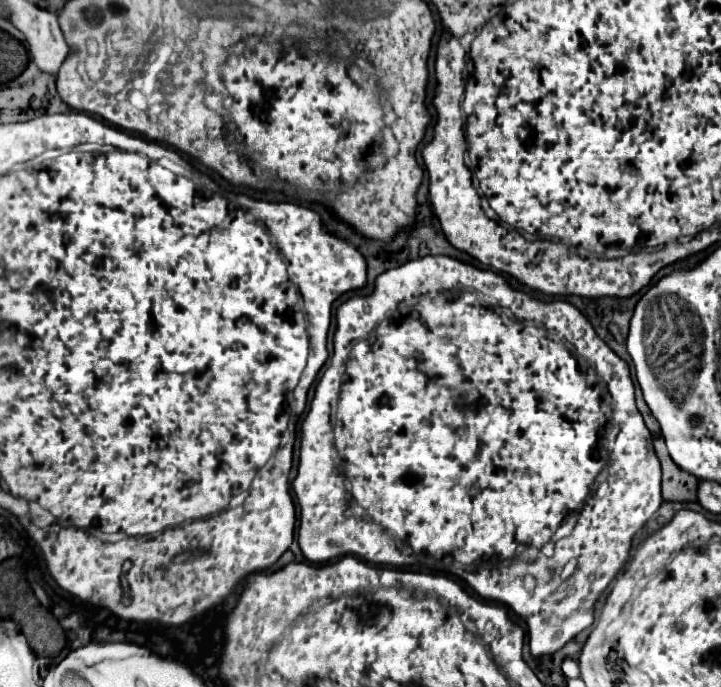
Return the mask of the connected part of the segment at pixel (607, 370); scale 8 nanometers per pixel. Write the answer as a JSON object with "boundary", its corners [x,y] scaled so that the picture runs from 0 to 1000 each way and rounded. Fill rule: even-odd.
{"boundary":[[[587,373],[587,376],[578,376],[578,378],[562,381],[551,390],[542,390],[542,393],[537,393],[537,396],[531,396],[520,405],[520,419],[517,419],[515,428],[490,431],[467,448],[467,477],[465,477],[465,489],[462,489],[462,521],[459,521],[456,536],[451,539],[451,544],[445,547],[442,559],[437,565],[431,594],[429,594],[429,600],[426,600],[420,617],[417,617],[415,684],[412,684],[412,693],[409,693],[404,707],[406,707],[406,716],[409,716],[412,731],[417,737],[415,798],[431,821],[454,821],[456,815],[467,815],[473,809],[487,806],[487,809],[495,809],[495,812],[517,818],[517,821],[540,821],[540,824],[576,824],[576,821],[584,821],[589,827],[620,830],[620,833],[642,841],[670,870],[692,876],[692,879],[709,885],[717,897],[723,897],[728,902],[731,914],[734,914],[736,952],[745,955],[745,958],[775,949],[803,920],[814,917],[825,905],[825,894],[822,894],[825,879],[834,870],[834,865],[839,862],[839,856],[847,850],[847,844],[856,838],[856,833],[867,824],[867,818],[875,806],[878,780],[897,763],[897,757],[914,742],[914,737],[920,731],[917,728],[917,678],[914,678],[914,670],[911,670],[908,655],[906,655],[903,632],[900,632],[900,626],[892,614],[889,600],[881,591],[881,574],[878,574],[872,530],[867,524],[861,524],[828,489],[820,469],[786,437],[750,437],[750,434],[742,434],[742,431],[736,431],[725,422],[709,419],[709,413],[695,399],[689,399],[684,393],[667,393],[667,390],[653,387],[653,384],[637,381],[631,376],[620,376],[620,373]],[[609,419],[637,419],[637,422],[603,425]],[[642,419],[670,425],[673,431],[681,431],[681,437],[687,437],[689,443],[675,443],[675,440],[670,440],[670,434],[662,425],[642,422]],[[584,428],[589,428],[584,434],[587,440],[571,438],[574,434],[583,432]],[[501,495],[509,495],[498,504],[501,512],[490,509]],[[847,576],[853,576],[853,606],[850,606],[850,594],[847,594],[850,591]],[[465,635],[495,635],[492,658],[495,658],[498,649],[506,649],[517,658],[517,681],[509,678],[509,684],[501,684],[501,710],[495,705],[495,710],[490,710],[490,716],[481,713],[479,699],[476,699],[476,672],[484,672],[490,649],[487,646],[465,649]],[[842,672],[845,672],[845,690],[834,705],[828,705],[828,716],[825,716],[822,705],[828,702],[828,693],[834,690],[834,684],[839,681]],[[484,725],[490,725],[492,734],[501,737],[512,754],[481,754],[479,742],[484,737],[484,731],[481,731]],[[789,745],[803,745],[800,766],[795,771],[795,792],[792,792],[792,801],[795,801],[792,815],[798,821],[798,830],[792,833],[789,844],[781,844],[778,833],[775,833],[775,836],[761,838],[764,844],[773,844],[773,847],[723,847],[725,836],[734,833],[731,824],[728,824],[728,830],[725,830],[723,818],[714,818],[712,824],[706,824],[703,815],[712,815],[717,809],[720,792],[735,795],[731,799],[731,811],[736,817],[742,815],[745,809],[743,798],[753,798],[767,783],[767,777],[775,769],[778,757]],[[689,818],[695,818],[696,824],[706,824],[709,841],[714,847],[700,847],[700,827],[689,827]]]}

